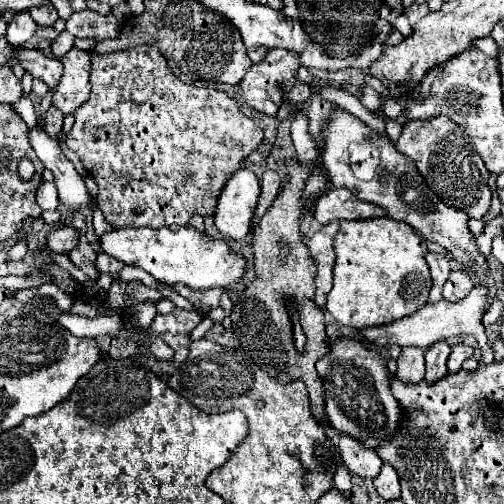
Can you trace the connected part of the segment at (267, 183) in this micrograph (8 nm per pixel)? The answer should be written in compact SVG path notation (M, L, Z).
M266 170L262 180L260 180L260 186L262 186L262 194L260 194L260 200L258 200L254 222L258 222L264 216L264 212L270 208L270 204L278 196L278 192L280 192L280 176L274 170Z

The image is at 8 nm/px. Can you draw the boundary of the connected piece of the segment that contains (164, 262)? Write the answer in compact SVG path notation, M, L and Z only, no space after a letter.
M166 226L166 228L118 228L100 236L102 250L130 266L138 266L152 274L158 282L176 284L182 282L194 290L208 290L214 286L228 288L238 282L244 274L244 258L232 254L228 244L222 240L210 240L208 234L198 232L196 228Z

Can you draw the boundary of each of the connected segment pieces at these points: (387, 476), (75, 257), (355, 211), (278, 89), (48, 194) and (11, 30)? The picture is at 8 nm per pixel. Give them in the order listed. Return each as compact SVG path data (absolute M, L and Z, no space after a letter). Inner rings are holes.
M382 464L382 470L374 478L374 486L376 486L378 494L384 500L396 500L396 498L400 498L398 474L394 472L394 468L390 468L390 464Z
M78 240L78 246L70 252L70 260L88 276L98 276L98 270L94 268L96 262L96 252L86 240Z
M330 188L324 196L318 198L314 206L314 218L320 224L330 224L334 220L368 220L386 217L386 211L370 202L362 202L352 196L346 188Z
M270 50L264 62L254 64L250 72L242 78L240 88L244 100L258 112L276 116L282 106L282 84L294 80L294 74L300 66L300 56L286 50Z
M41 182L36 192L36 201L43 211L58 209L60 204L54 183Z
M20 12L18 16L14 16L8 24L8 30L6 30L6 40L10 46L18 48L22 46L34 32L36 32L36 24L32 20L32 16L28 12Z

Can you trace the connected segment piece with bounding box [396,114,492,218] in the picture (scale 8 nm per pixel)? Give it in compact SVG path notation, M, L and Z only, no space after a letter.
M442 114L428 120L412 120L402 128L396 148L416 164L416 168L426 176L426 184L434 188L440 200L446 200L452 208L464 210L470 218L482 218L488 212L492 198L488 188L490 172L460 124Z

